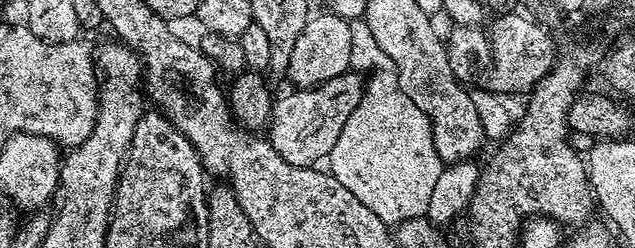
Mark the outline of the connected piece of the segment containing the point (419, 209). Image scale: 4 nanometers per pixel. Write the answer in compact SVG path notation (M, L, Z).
M365 18L352 19L350 69L360 74L375 70L377 74L366 81L361 102L353 110L337 143L327 159L327 168L337 178L341 186L360 199L373 214L377 214L388 226L397 226L406 220L422 217L428 208L434 184L443 173L444 163L436 150L432 136L432 124L428 115L407 94L400 91L394 64L384 50L377 44L373 32Z

